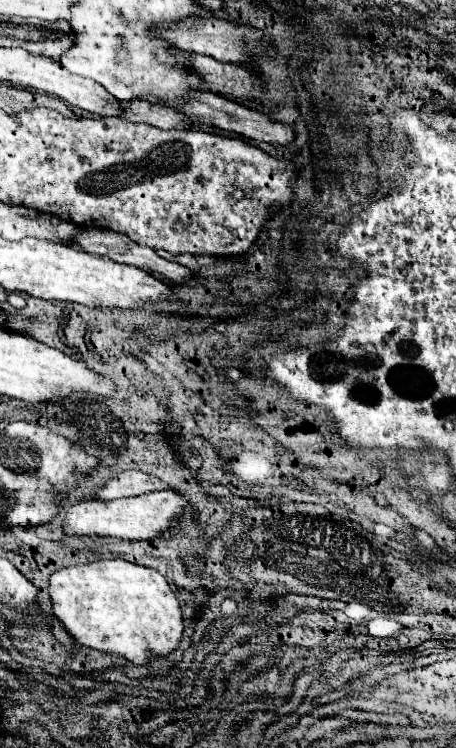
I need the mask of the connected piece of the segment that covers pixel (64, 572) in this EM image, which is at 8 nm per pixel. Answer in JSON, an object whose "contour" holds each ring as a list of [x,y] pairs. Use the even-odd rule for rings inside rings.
{"contour":[[[122,558],[76,564],[54,572],[50,576],[50,598],[54,614],[74,634],[78,642],[102,652],[122,654],[134,664],[144,664],[148,656],[172,652],[182,638],[184,624],[182,624],[180,606],[168,582],[156,570],[126,562]]]}

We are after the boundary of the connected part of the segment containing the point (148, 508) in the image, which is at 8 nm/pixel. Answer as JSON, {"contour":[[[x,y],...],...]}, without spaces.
{"contour":[[[172,490],[148,492],[130,498],[118,498],[112,502],[102,500],[84,500],[68,504],[64,518],[64,534],[66,536],[110,536],[120,540],[144,540],[160,536],[172,522],[174,516],[182,514],[188,502]]]}

